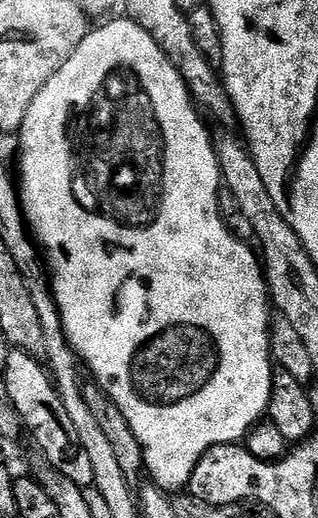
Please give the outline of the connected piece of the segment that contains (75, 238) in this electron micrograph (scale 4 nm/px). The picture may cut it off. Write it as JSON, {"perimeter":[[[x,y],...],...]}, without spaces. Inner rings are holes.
{"perimeter":[[[131,19],[124,21],[112,21],[100,23],[82,39],[82,43],[66,59],[64,66],[56,72],[34,95],[34,103],[26,111],[26,119],[22,123],[18,140],[20,140],[20,177],[18,173],[18,188],[20,204],[26,210],[27,224],[38,242],[39,248],[46,254],[46,265],[50,273],[50,284],[53,299],[56,300],[58,311],[61,315],[62,327],[65,335],[72,345],[77,358],[82,362],[83,368],[93,373],[95,384],[118,403],[122,415],[126,415],[126,423],[130,423],[130,431],[138,438],[138,443],[144,449],[144,468],[147,476],[155,484],[165,491],[172,489],[183,490],[192,477],[192,472],[200,456],[210,447],[215,445],[231,445],[240,443],[251,432],[254,425],[268,412],[270,403],[270,387],[272,386],[272,371],[274,362],[270,351],[270,335],[268,327],[270,316],[270,298],[268,296],[268,283],[264,279],[264,266],[257,250],[251,244],[239,241],[230,230],[224,226],[224,217],[220,214],[220,189],[222,193],[222,178],[220,176],[220,164],[216,158],[216,146],[213,134],[208,134],[204,126],[205,118],[198,112],[192,97],[188,93],[186,83],[178,75],[174,63],[166,59],[162,47],[154,43],[154,39],[138,23]],[[127,71],[134,75],[144,77],[140,85],[143,96],[147,101],[156,101],[156,113],[160,113],[160,121],[164,121],[164,198],[162,199],[162,215],[160,222],[148,233],[127,233],[124,229],[115,229],[108,226],[108,221],[96,221],[96,217],[88,217],[84,209],[76,209],[76,201],[72,201],[72,193],[68,193],[68,145],[64,145],[64,121],[77,116],[76,105],[88,105],[92,100],[101,96],[104,84],[108,78]]]}

